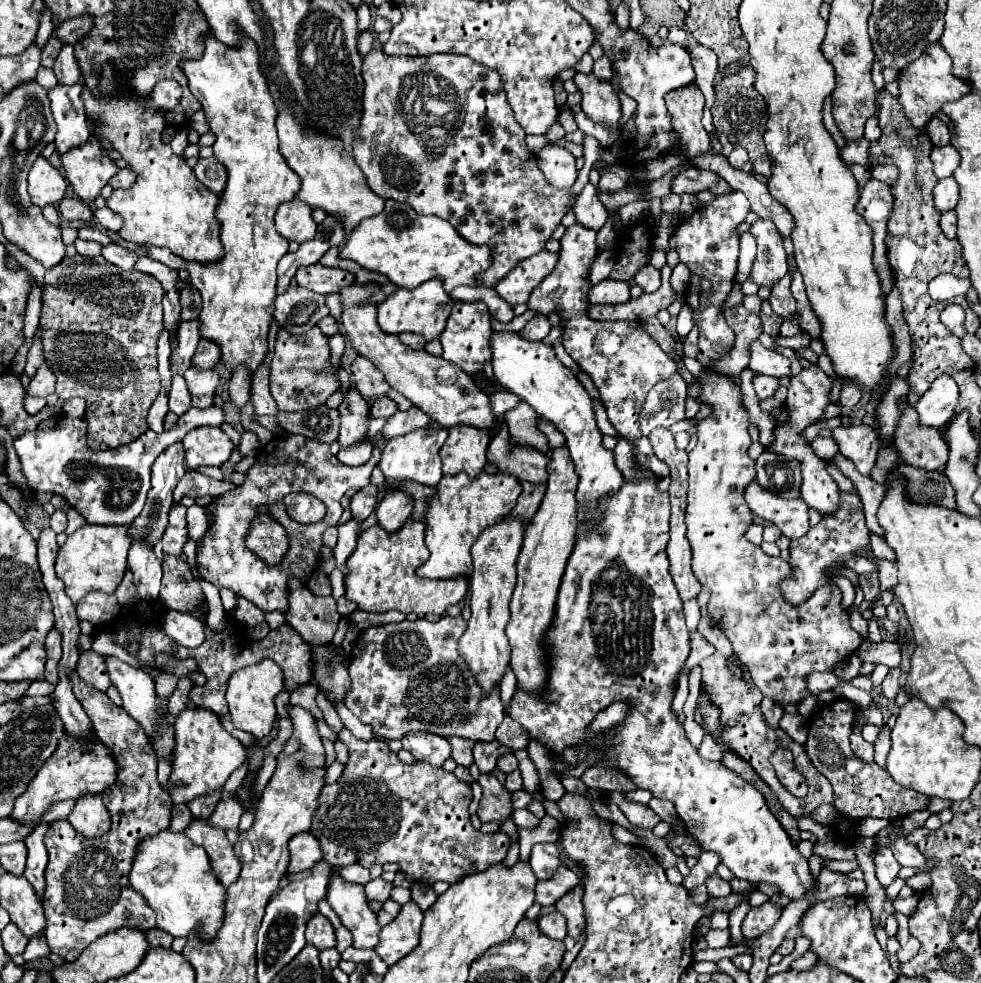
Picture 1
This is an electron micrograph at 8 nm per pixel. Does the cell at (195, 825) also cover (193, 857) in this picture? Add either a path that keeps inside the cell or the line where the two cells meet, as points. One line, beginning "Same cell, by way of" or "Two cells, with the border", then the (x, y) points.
Two cells, with the border (183, 833), (186, 834), (189, 841), (193, 842), (193, 845), (206, 850), (208, 858), (210, 858), (210, 864), (220, 884), (227, 889)

